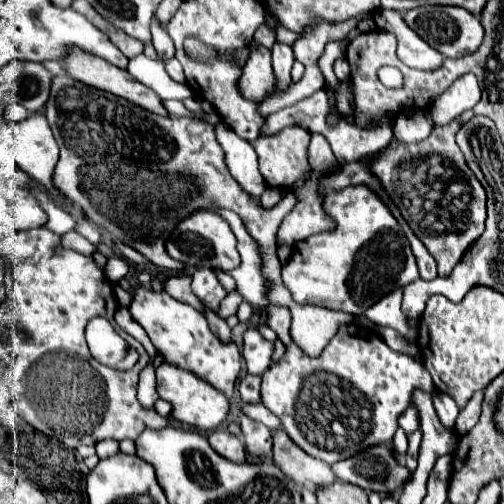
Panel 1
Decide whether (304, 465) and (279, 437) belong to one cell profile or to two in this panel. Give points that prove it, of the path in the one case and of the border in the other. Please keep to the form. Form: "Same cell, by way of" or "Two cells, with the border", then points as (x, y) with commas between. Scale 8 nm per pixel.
Same cell, by way of (279, 454)

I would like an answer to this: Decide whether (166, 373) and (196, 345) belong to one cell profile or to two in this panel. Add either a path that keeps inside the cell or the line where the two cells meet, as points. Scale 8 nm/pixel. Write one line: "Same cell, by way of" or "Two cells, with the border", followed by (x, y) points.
Two cells, with the border (164, 361), (180, 366), (185, 370), (190, 370), (193, 374), (212, 384), (217, 390), (221, 390), (228, 399), (232, 400)

